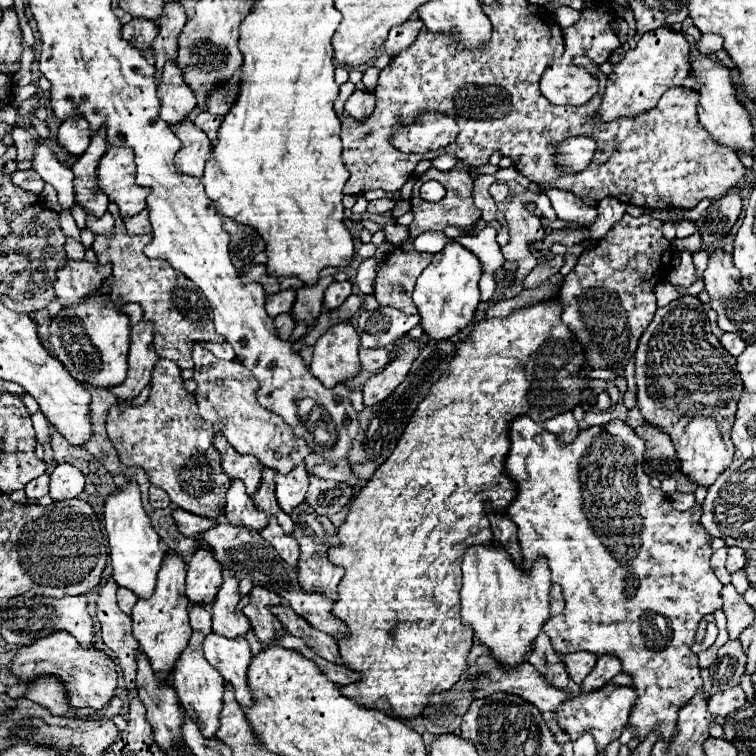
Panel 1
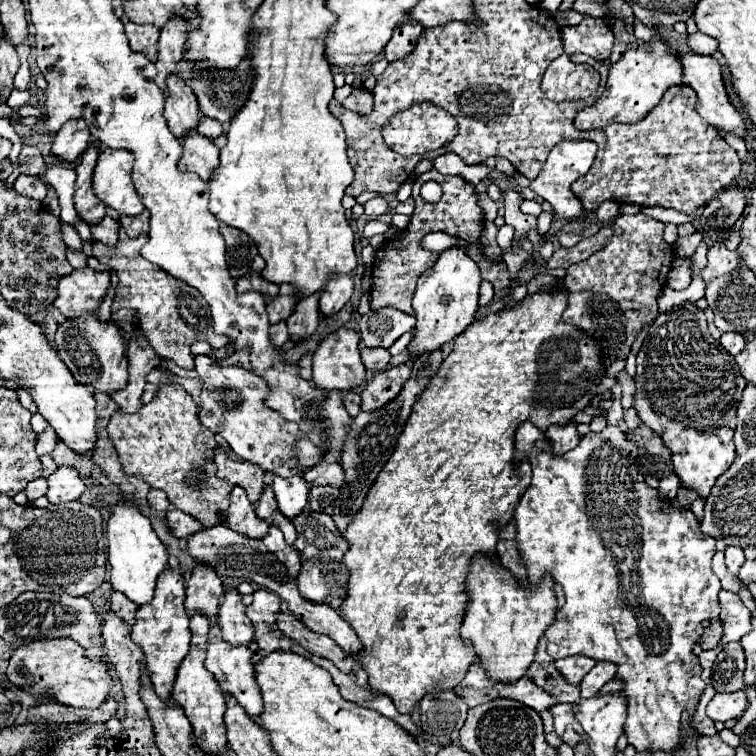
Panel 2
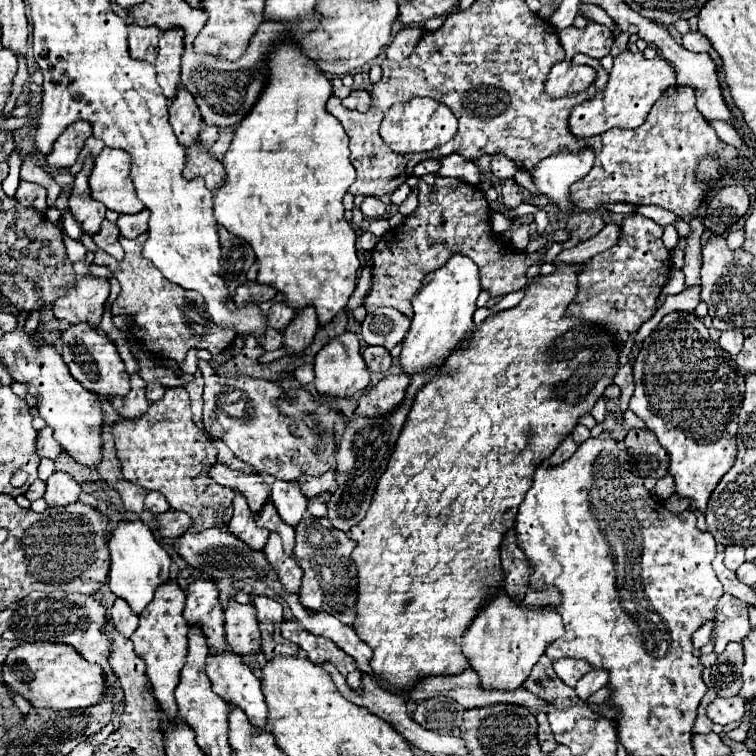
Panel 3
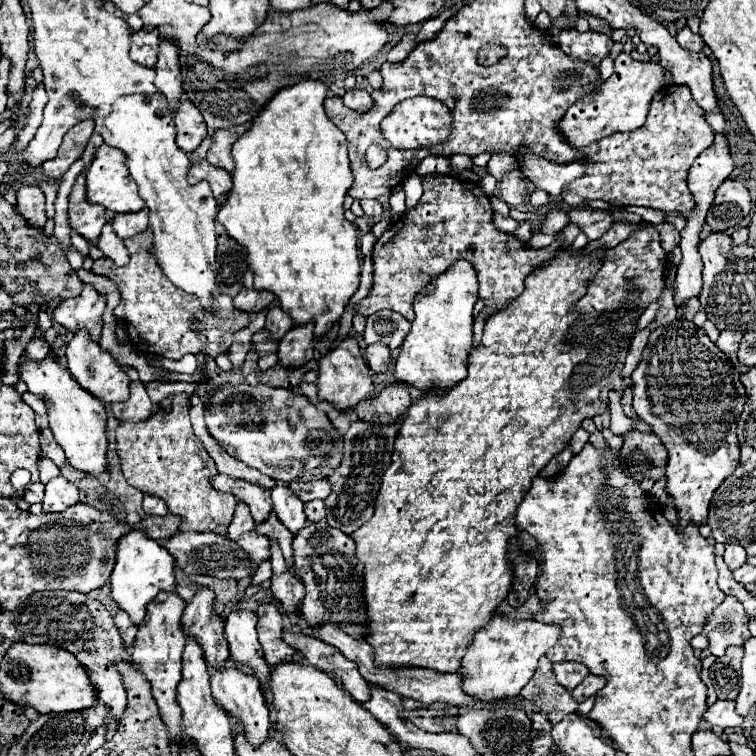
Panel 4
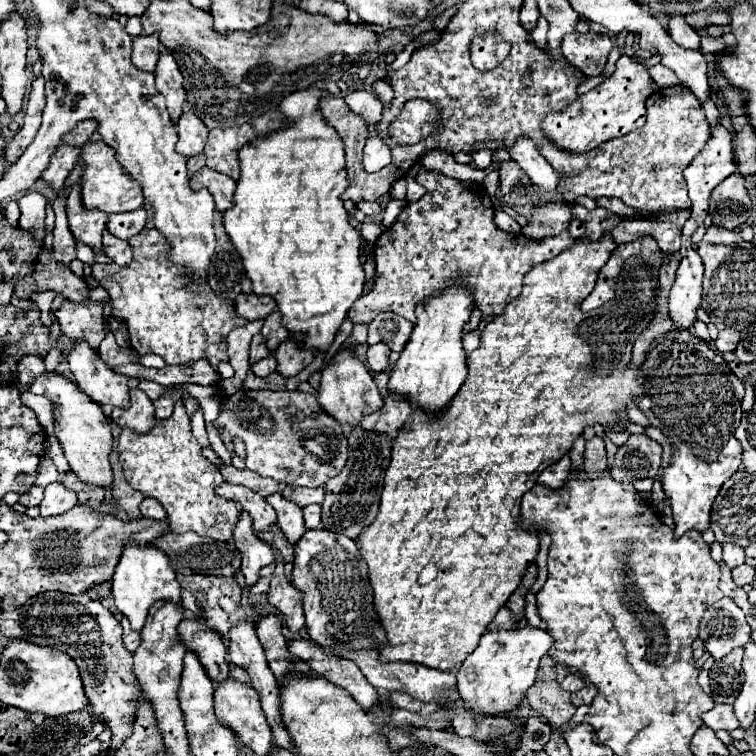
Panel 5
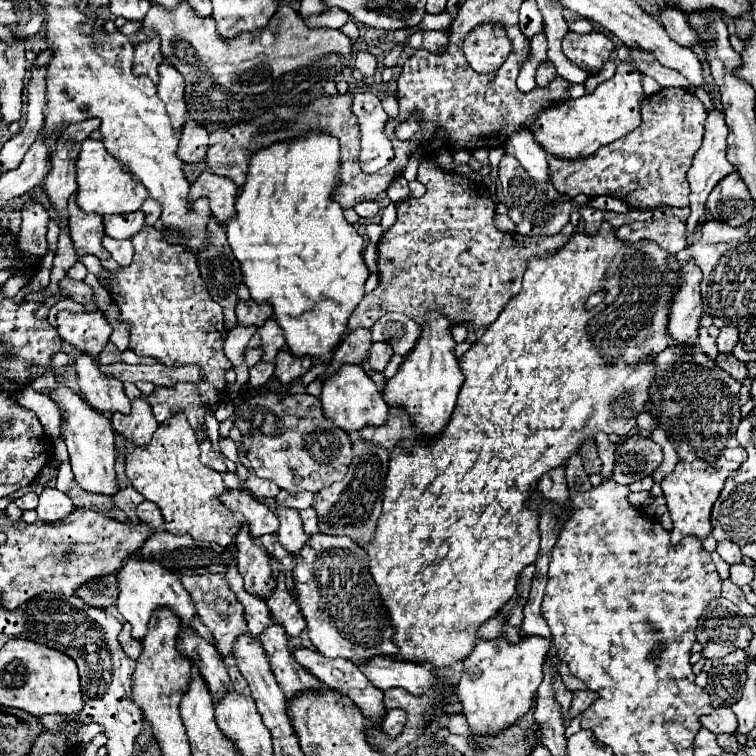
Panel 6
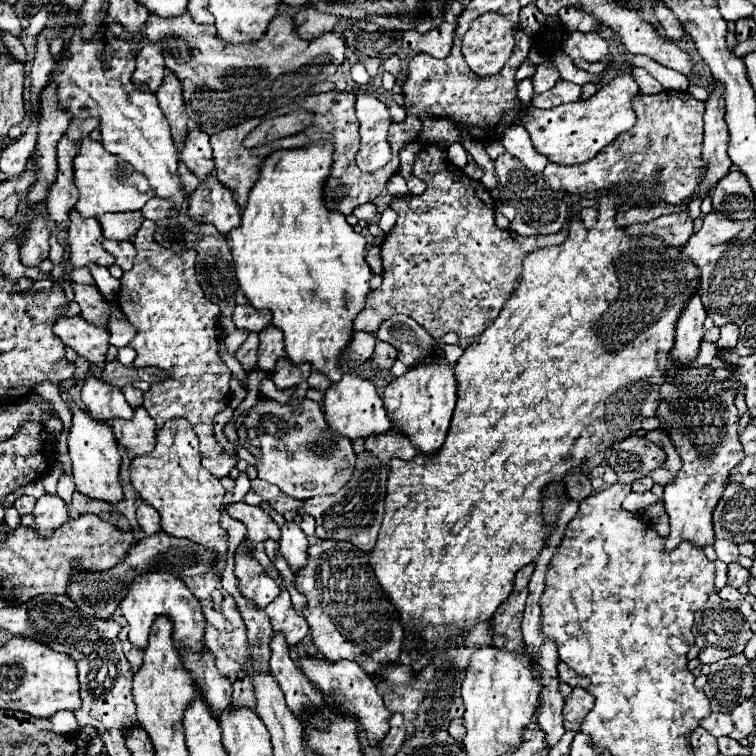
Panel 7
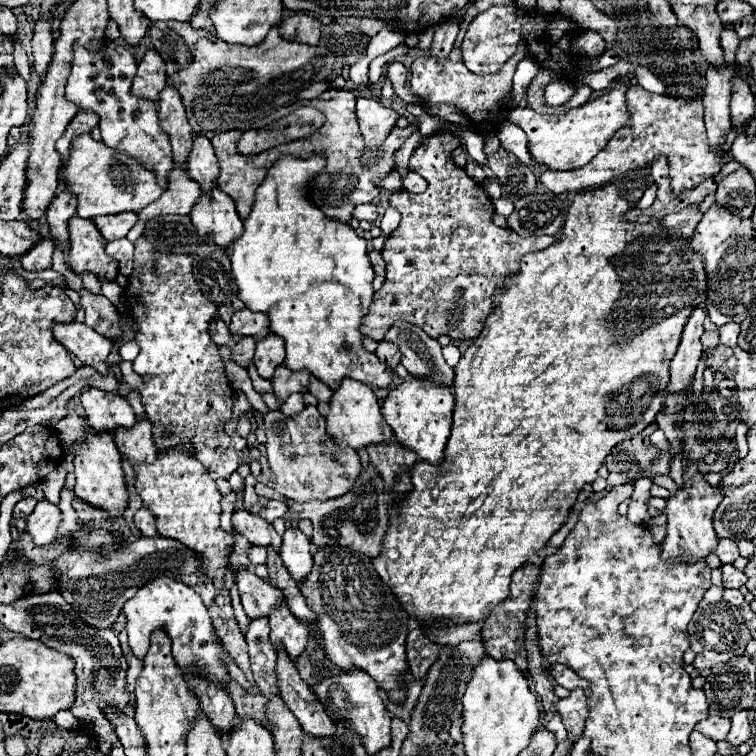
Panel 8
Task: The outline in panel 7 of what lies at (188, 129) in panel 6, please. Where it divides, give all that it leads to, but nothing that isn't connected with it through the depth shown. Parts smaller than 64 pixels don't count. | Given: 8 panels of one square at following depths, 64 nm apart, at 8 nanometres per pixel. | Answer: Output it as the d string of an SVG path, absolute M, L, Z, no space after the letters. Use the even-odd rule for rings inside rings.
M198 128L190 130L188 140L180 150L180 160L190 168L190 172L196 178L204 182L206 176L214 172L214 158L212 158L212 146L208 142L208 134L200 132Z

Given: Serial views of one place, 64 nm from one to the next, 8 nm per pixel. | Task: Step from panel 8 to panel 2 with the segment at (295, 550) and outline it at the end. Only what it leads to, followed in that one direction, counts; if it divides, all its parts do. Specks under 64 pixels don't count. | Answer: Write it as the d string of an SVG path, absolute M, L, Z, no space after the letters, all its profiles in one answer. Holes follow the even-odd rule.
M302 474L292 476L292 478L276 476L272 490L274 490L276 502L278 502L278 510L290 520L294 516L298 516L308 504L308 484L304 484Z

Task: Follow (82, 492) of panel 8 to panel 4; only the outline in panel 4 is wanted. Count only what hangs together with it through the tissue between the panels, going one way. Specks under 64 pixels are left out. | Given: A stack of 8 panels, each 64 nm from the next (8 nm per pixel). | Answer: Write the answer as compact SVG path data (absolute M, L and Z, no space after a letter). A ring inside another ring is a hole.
M46 356L40 364L26 360L18 372L20 372L20 380L28 384L28 390L32 394L44 396L48 418L50 418L50 430L56 442L60 444L60 448L64 450L68 464L72 464L76 470L94 478L100 476L102 472L108 472L108 462L106 462L108 416L104 410L104 402L96 400L94 396L88 396L88 392L84 392L80 384L76 384L70 372L62 368L54 356Z

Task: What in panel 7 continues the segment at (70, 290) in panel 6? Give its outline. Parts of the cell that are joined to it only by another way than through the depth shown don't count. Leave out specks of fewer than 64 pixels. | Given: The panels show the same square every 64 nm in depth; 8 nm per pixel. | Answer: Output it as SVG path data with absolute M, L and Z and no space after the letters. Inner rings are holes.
M72 284L76 302L82 308L82 316L90 324L98 324L108 330L108 320L110 320L110 304L100 296L100 292L94 286L86 284Z

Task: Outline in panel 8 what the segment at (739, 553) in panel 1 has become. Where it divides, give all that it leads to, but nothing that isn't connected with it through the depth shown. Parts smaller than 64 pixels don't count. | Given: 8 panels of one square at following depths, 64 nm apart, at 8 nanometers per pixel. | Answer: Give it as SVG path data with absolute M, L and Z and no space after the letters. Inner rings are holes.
M722 538L716 548L716 556L720 558L722 564L734 564L734 560L740 556L736 542L732 542L730 538Z

